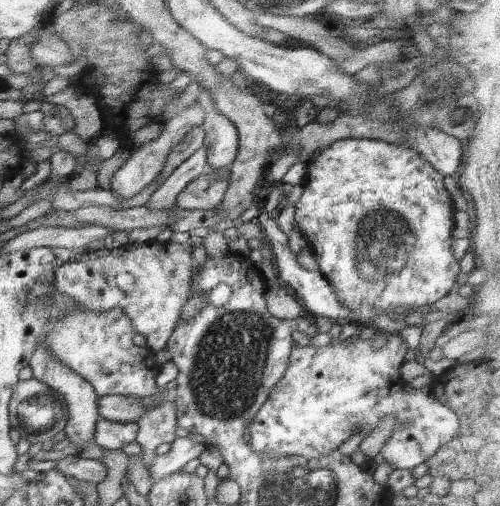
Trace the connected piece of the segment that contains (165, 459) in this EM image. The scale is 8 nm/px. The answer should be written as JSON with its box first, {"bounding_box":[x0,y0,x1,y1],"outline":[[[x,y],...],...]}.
{"bounding_box":[149,433,206,481],"outline":[[[189,433],[186,437],[176,437],[167,453],[155,454],[154,462],[149,469],[150,477],[158,481],[164,479],[166,475],[181,471],[186,463],[192,459],[198,459],[206,447],[206,439],[200,433]]]}

